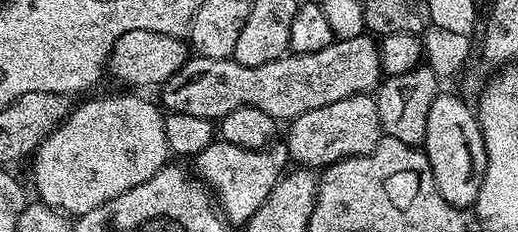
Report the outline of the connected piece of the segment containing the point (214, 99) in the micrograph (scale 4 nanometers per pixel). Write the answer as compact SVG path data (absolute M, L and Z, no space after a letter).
M370 33L353 36L353 40L336 40L329 48L321 48L321 52L305 52L292 54L290 52L277 60L269 60L269 64L246 66L229 58L201 58L191 56L179 71L165 80L158 87L158 101L164 111L176 114L185 112L185 116L201 116L218 120L224 118L242 106L261 108L269 117L276 120L290 120L305 112L313 112L313 108L325 108L325 104L337 104L337 100L345 100L349 96L378 91L381 79L384 77L379 55L379 42Z

